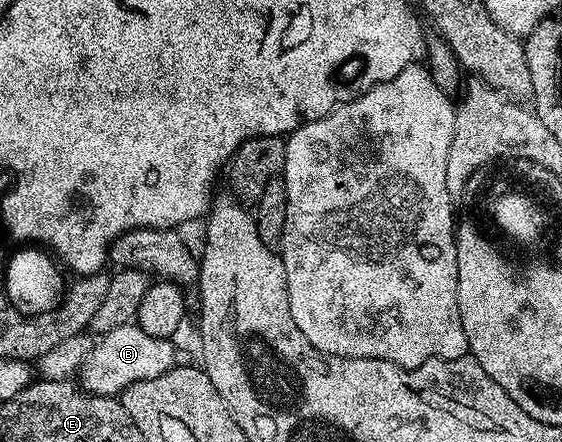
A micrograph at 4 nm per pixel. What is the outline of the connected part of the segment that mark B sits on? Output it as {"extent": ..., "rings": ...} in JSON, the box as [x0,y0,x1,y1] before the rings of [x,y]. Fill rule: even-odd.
{"extent":[78,324,176,395],"rings":[[[137,324],[113,328],[96,341],[78,372],[78,381],[88,394],[122,395],[129,384],[137,380],[153,380],[153,376],[161,376],[176,365],[175,344],[170,338],[149,336],[149,332]]]}

